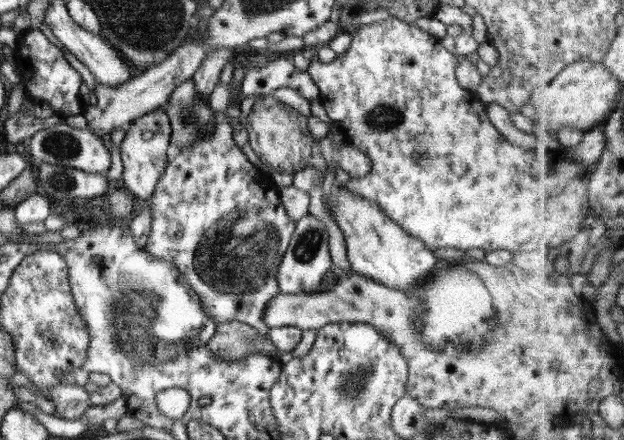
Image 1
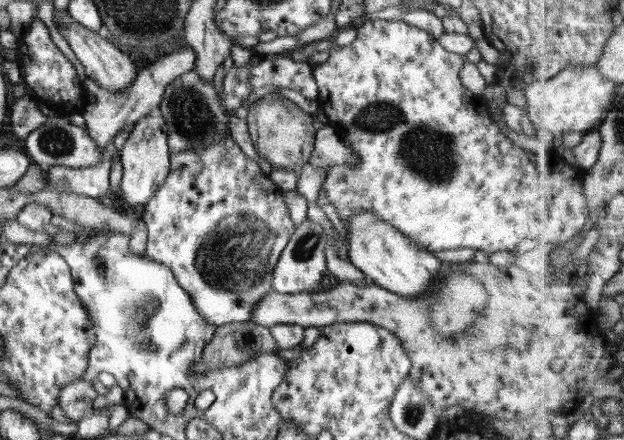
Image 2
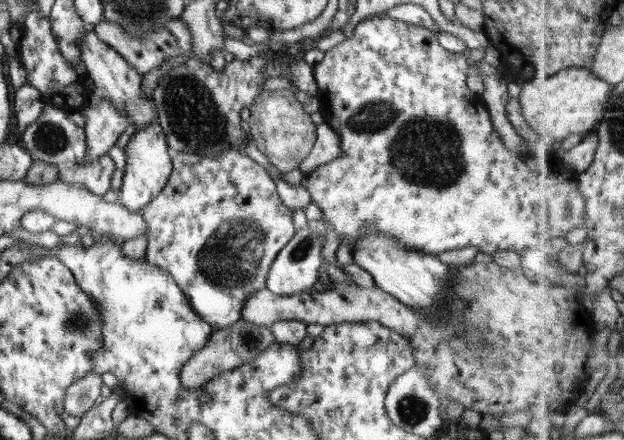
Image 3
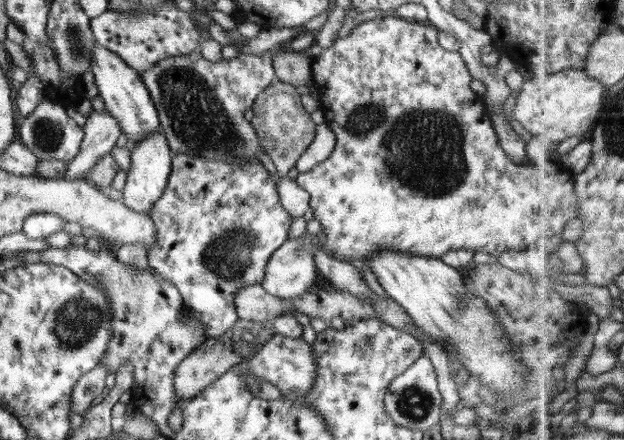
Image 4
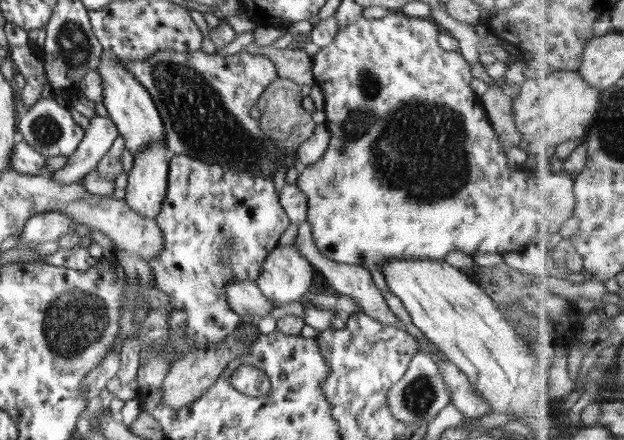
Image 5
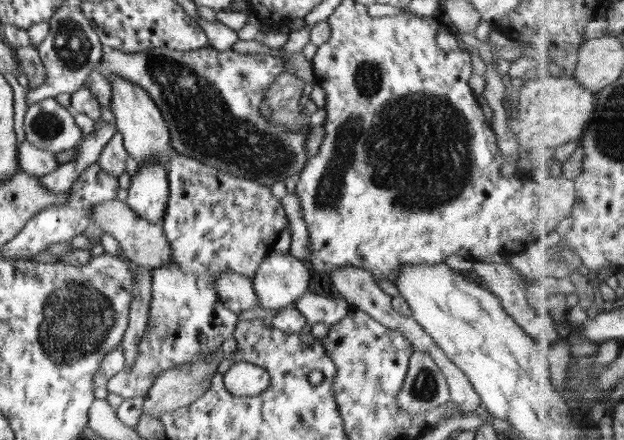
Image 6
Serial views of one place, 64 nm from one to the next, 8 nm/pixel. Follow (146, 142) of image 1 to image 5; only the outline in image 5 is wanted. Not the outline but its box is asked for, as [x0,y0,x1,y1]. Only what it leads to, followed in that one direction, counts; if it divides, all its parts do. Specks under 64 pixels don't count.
[124,142,170,220]

